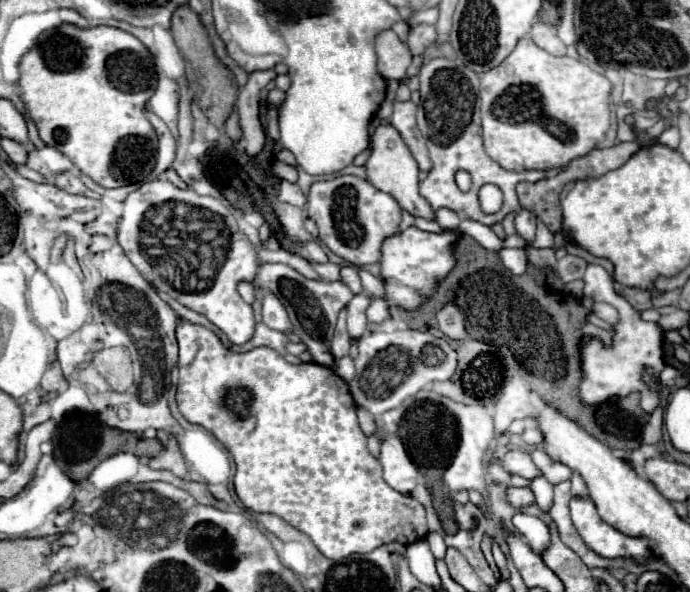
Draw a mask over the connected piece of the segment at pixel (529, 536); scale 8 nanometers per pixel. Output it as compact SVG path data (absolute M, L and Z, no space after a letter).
M518 512L518 514L514 514L512 524L514 524L514 528L526 538L528 546L530 546L538 556L542 556L542 554L550 548L552 538L550 538L548 524L542 522L540 518L530 516L530 514L526 514L526 512Z

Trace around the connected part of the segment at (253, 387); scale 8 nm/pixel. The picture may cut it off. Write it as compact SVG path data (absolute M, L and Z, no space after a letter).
M186 320L178 322L176 328L176 336L178 336L178 346L180 346L180 358L178 358L178 386L176 386L176 402L178 402L178 410L182 412L182 416L192 422L192 424L200 424L204 426L208 432L212 432L216 436L216 440L220 440L228 452L232 454L234 462L236 462L236 476L234 476L234 486L236 486L236 494L242 500L242 504L248 510L254 512L270 512L276 514L280 518L284 518L288 524L292 524L294 528L302 530L304 534L310 536L310 540L316 544L316 548L332 560L340 560L346 558L350 554L364 554L364 552L372 552L374 548L388 544L388 542L400 542L404 546L422 540L428 536L430 528L428 528L428 520L426 520L426 510L424 506L418 502L416 496L412 494L402 494L396 492L394 488L390 488L384 478L382 478L382 466L378 462L378 458L374 458L368 448L366 448L366 436L358 426L358 418L356 418L356 404L350 396L348 384L336 376L336 372L332 368L314 364L314 362L302 362L298 366L288 364L276 350L260 346L260 348L252 348L248 352L232 352L230 348L226 348L222 344L222 340L208 328L198 326L198 324L190 324Z

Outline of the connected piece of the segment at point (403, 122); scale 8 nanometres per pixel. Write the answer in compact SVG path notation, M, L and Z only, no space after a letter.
M394 100L394 114L390 116L390 124L400 132L402 140L410 148L420 170L428 172L432 168L432 160L428 156L426 140L422 138L422 134L418 132L418 126L416 126L416 104L410 100L408 102Z

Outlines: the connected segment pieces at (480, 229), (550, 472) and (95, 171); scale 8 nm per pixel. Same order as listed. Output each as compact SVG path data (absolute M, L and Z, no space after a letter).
M462 218L458 230L462 234L468 234L472 236L478 244L482 244L486 250L494 250L494 252L500 252L502 248L520 248L520 246L526 246L526 240L518 234L514 236L508 236L508 238L498 238L490 226L484 226L476 220L470 220L470 218Z
M540 446L532 452L532 460L534 460L534 464L542 470L542 474L544 474L552 484L558 484L558 482L562 482L562 480L568 480L568 478L572 476L572 470L570 470L566 464L552 460L552 458L546 454L546 450L540 448Z
M60 24L54 30L42 32L32 50L20 60L20 90L26 102L28 116L36 122L44 144L66 154L76 168L104 188L120 188L142 182L154 168L158 138L152 124L146 120L144 104L156 86L152 54L132 34L110 28L78 28Z

